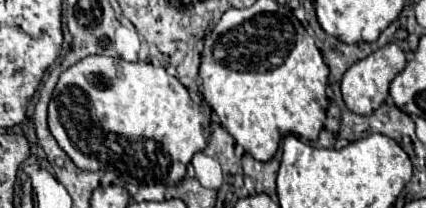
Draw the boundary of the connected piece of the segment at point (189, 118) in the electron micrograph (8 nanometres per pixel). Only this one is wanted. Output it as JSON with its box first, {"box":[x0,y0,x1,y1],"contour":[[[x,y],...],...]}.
{"box":[48,55,209,185],"contour":[[[90,55],[60,75],[48,107],[48,125],[58,145],[78,167],[86,171],[114,171],[120,179],[134,185],[176,185],[184,177],[194,153],[207,146],[209,136],[199,105],[162,65],[128,63],[120,57],[106,55]]]}

